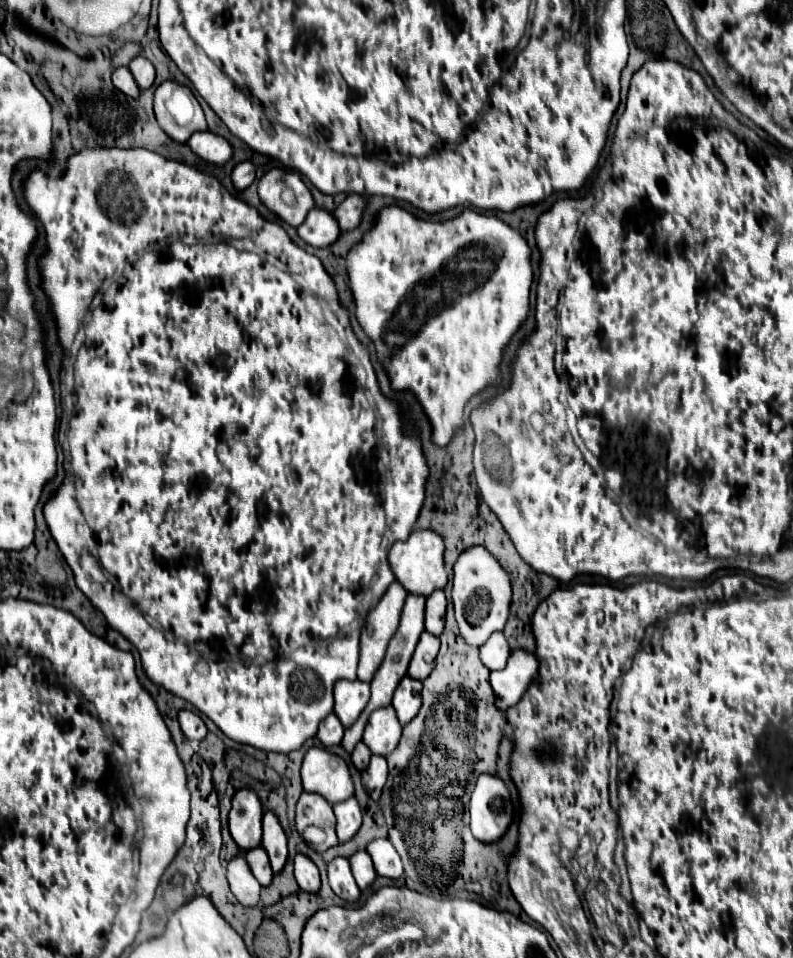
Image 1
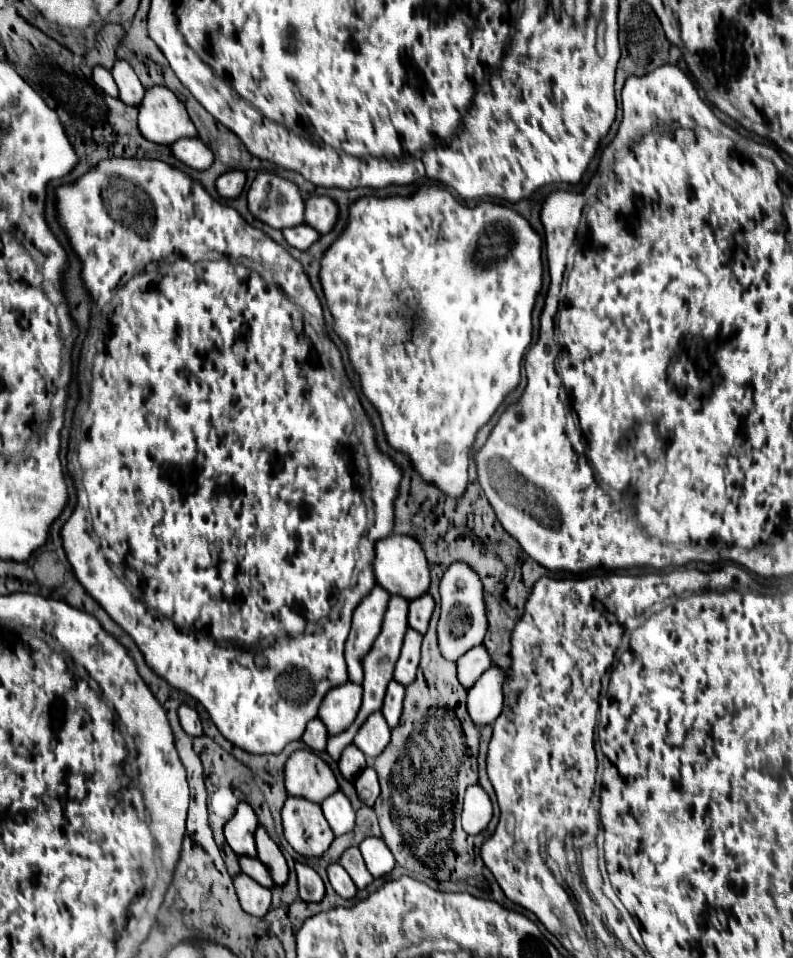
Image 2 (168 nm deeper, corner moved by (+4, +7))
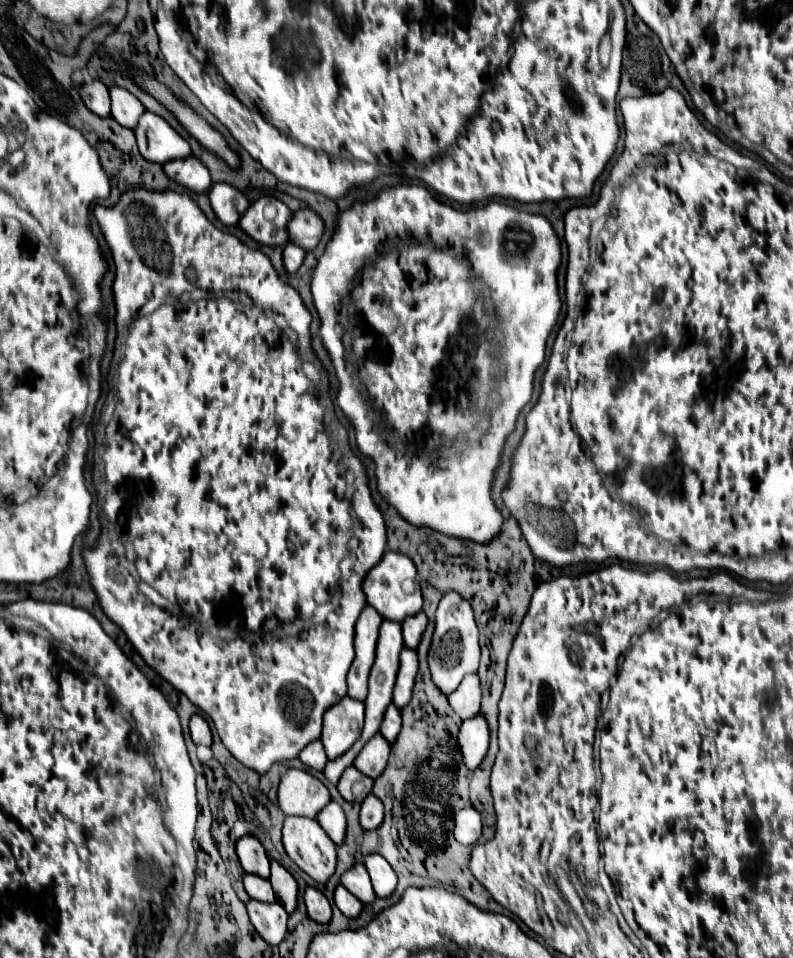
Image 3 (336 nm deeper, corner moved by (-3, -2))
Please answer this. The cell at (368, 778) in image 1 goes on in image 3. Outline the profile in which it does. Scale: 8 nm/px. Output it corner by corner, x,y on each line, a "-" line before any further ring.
368,794
366,800
362,802
362,810
360,810
360,826
368,832
368,830
378,830
380,824
384,820
384,806
382,802
374,796

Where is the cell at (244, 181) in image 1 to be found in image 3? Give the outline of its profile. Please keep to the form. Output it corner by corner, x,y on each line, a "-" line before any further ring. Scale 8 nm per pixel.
214,184
210,188
210,206
216,214
216,218
224,224
224,226
236,226
240,216
248,210
250,202
246,200
246,196
236,190
234,186
230,184

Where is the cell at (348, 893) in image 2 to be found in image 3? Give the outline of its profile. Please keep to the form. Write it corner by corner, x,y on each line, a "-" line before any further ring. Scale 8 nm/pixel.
342,884
334,892
334,902
336,902
338,910
348,918
356,918
362,912
362,902
356,896
352,896

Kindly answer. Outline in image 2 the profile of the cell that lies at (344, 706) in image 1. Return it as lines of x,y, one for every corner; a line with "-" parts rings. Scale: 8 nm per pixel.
347,681
341,687
333,687
325,695
319,709
319,717
327,725
329,735
337,735
345,731
355,721
355,715
361,707
361,695
363,695
363,687
351,681

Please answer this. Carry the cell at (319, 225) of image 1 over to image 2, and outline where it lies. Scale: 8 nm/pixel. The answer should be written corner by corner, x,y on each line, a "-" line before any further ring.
301,223
297,227
289,227
289,229
283,231
283,235
285,235
285,239
287,239
289,245
293,245
297,249
303,249
303,251
309,249
321,237
321,233
313,231
307,223

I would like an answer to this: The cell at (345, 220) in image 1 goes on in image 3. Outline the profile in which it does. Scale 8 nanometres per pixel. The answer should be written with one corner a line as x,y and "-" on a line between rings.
302,208
294,212
292,220
288,222
288,240
304,248
306,252
310,252
316,248
322,236
322,230
324,226
320,216
316,216
316,212
312,212
310,208

